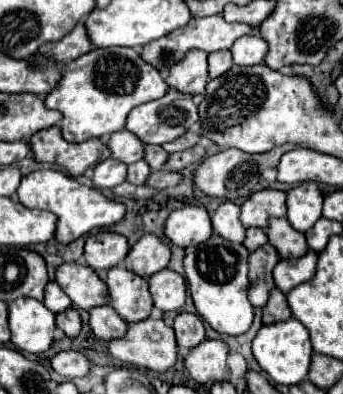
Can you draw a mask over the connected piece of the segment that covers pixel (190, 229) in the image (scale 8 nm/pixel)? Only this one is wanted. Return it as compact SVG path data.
M187 205L183 209L175 209L165 221L165 237L171 245L191 247L207 241L211 237L211 221L209 213L203 207Z

